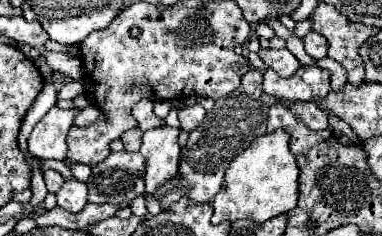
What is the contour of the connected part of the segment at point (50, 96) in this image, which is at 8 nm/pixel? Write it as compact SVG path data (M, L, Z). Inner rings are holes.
M45 84L41 94L37 96L37 100L33 102L33 106L29 108L29 112L25 114L25 120L23 120L23 126L21 126L21 132L19 132L19 148L22 153L29 153L27 147L27 136L31 134L33 126L47 114L49 108L53 108L57 102L57 90L53 88L53 84Z

